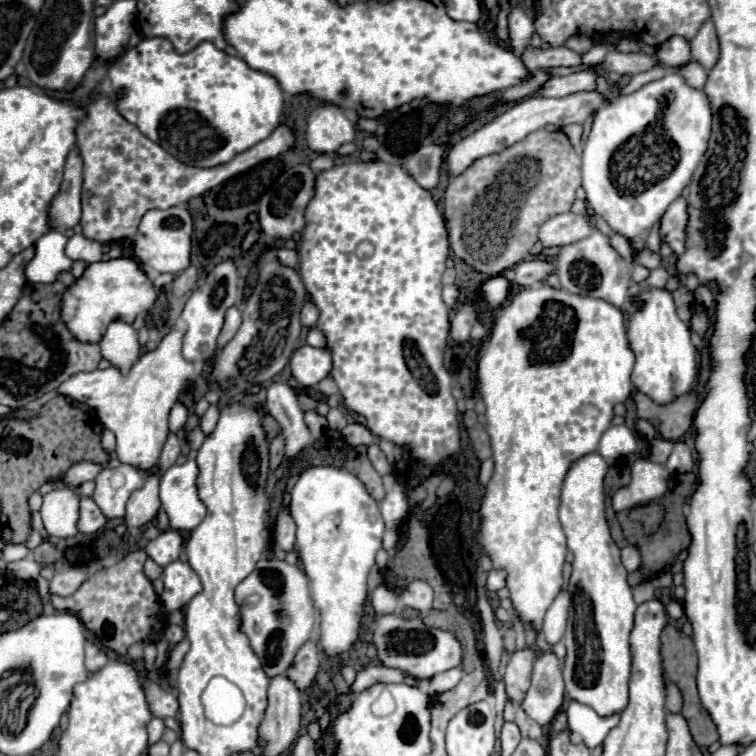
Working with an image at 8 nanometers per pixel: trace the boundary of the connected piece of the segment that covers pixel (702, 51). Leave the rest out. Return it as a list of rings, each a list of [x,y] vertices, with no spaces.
[[[712,20],[704,22],[696,38],[690,40],[690,54],[692,54],[692,60],[704,66],[706,70],[710,70],[716,64],[716,58],[720,56],[720,46],[718,46],[718,38],[716,38]]]

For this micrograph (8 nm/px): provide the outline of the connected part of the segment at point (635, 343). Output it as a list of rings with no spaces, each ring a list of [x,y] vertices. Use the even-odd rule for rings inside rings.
[[[644,288],[644,290],[640,290],[638,300],[644,302],[644,308],[642,310],[630,310],[632,318],[630,318],[630,326],[628,326],[628,346],[636,356],[636,364],[634,364],[634,370],[632,370],[632,384],[636,386],[638,392],[646,394],[656,404],[664,406],[664,404],[684,396],[692,388],[692,382],[696,380],[696,374],[698,374],[696,348],[690,340],[688,326],[676,314],[676,306],[674,306],[672,294],[668,290],[664,290],[664,288]]]

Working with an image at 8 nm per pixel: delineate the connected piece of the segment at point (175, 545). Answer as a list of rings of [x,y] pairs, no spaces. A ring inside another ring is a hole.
[[[164,530],[158,538],[150,540],[146,544],[146,554],[158,564],[168,566],[170,562],[176,562],[182,550],[182,534],[178,530]]]

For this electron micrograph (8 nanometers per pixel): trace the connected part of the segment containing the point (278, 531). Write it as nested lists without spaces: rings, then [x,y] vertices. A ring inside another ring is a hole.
[[[282,508],[278,514],[278,520],[274,524],[274,546],[282,548],[282,550],[292,550],[294,542],[296,542],[296,524],[292,522],[290,510]]]

